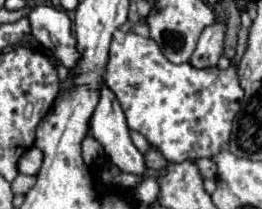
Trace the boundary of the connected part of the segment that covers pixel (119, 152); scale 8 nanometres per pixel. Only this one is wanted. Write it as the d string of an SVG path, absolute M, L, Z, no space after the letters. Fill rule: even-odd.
M105 85L101 89L101 101L91 117L89 133L103 145L107 159L121 171L135 175L145 173L147 167L143 161L143 153L133 145L123 109Z

